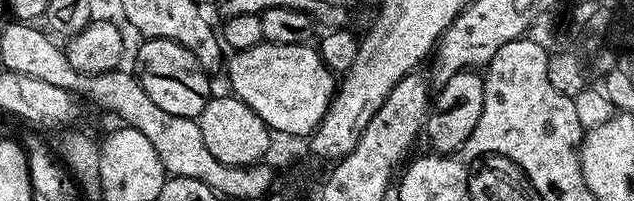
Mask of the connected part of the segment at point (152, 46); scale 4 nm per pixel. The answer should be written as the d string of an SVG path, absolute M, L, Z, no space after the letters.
M144 39L139 52L133 56L133 62L145 94L168 114L198 118L213 95L211 84L207 81L210 80L208 73L204 72L197 58L193 58L193 54L177 42Z

